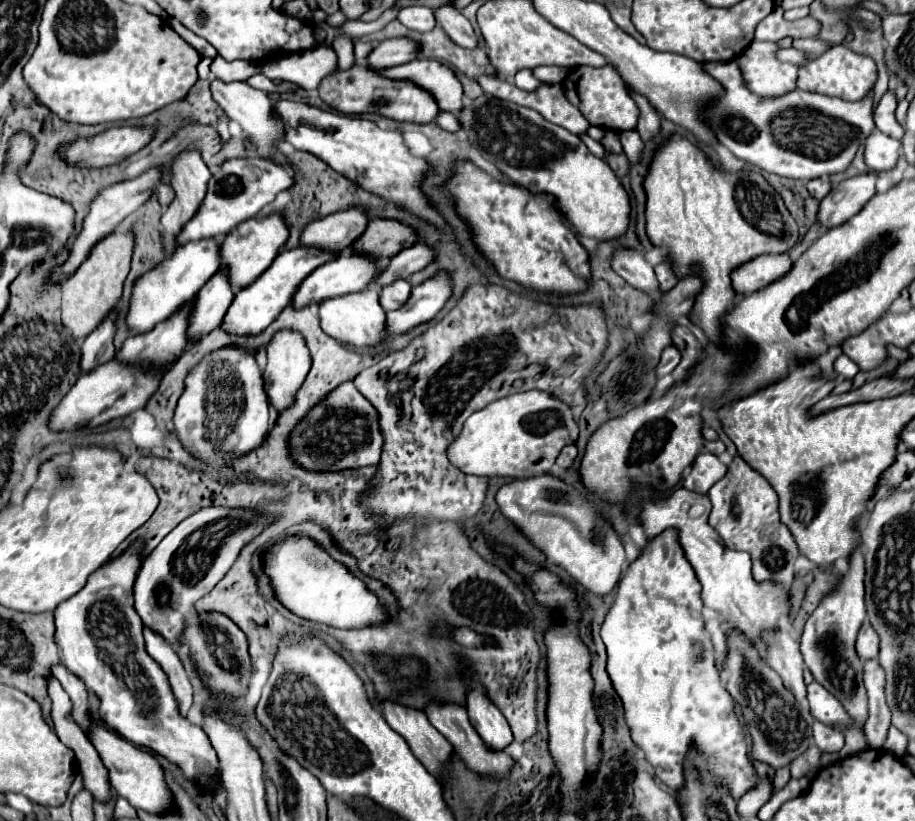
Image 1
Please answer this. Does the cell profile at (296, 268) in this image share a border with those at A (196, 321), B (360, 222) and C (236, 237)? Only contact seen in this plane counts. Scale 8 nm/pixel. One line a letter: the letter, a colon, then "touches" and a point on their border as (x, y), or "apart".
A: touches (227, 309)
B: touches (319, 248)
C: touches (261, 273)

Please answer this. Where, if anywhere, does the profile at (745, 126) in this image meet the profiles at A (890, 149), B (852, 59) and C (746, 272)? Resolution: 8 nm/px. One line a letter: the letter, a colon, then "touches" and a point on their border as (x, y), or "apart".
A: touches (867, 135)
B: touches (833, 96)
C: apart

